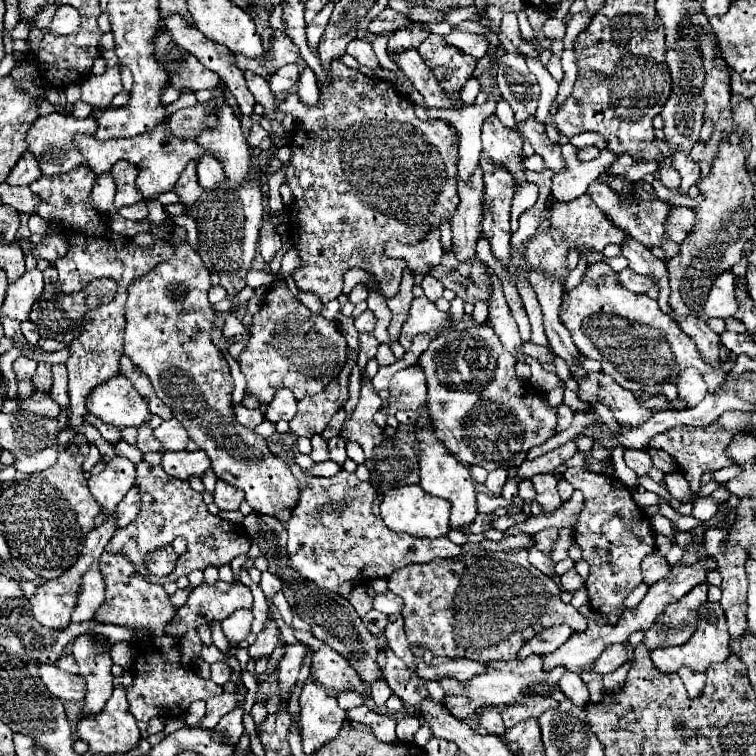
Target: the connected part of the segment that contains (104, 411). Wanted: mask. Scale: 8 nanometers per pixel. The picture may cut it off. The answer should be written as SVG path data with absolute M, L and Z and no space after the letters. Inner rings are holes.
M122 374L94 388L86 406L104 424L116 426L118 430L124 430L128 426L138 428L150 422L154 416L148 410L148 402L138 394L132 382Z

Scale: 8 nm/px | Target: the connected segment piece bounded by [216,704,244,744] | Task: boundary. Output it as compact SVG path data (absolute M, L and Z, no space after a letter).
M242 704L236 708L236 710L232 710L230 714L226 714L220 722L218 722L218 726L216 728L220 728L220 730L224 730L232 740L232 744L236 744L238 740L240 740L240 736L242 736L242 732L244 732L244 724L242 724Z

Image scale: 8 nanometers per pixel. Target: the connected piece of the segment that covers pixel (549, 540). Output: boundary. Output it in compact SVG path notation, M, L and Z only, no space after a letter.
M546 528L546 530L542 530L542 532L538 532L538 534L534 536L536 548L550 560L552 566L554 566L554 562L552 562L552 546L554 546L556 536L558 536L558 528Z

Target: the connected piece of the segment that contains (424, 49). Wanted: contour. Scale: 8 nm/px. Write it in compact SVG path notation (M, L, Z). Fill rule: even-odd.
M428 34L418 52L424 62L434 70L436 78L444 80L442 88L448 92L462 90L464 82L472 76L472 70L476 66L474 56L468 56L456 46L446 46L444 36L438 34Z

